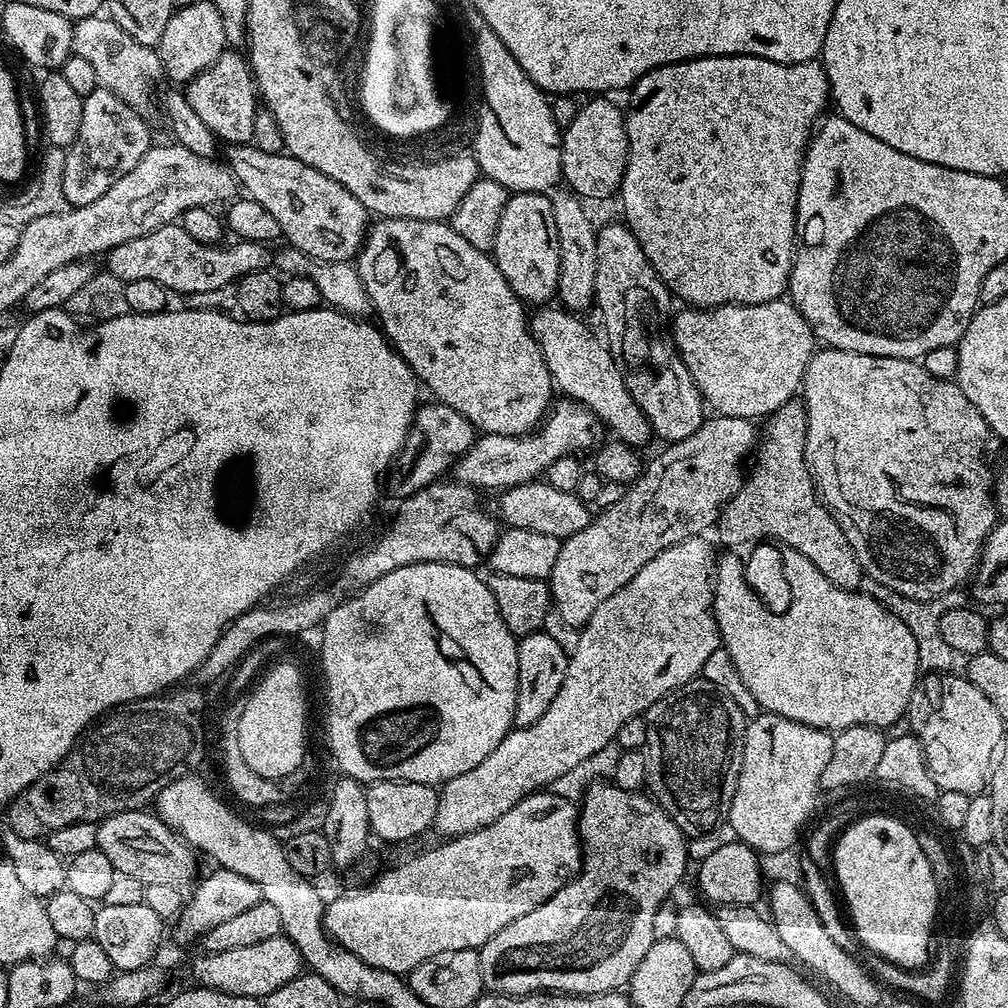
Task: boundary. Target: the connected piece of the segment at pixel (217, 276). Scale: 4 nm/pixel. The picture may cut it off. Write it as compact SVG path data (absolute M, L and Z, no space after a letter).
M179 223L163 224L142 238L130 238L122 246L114 246L106 253L107 275L118 282L129 284L138 278L150 278L167 288L169 293L185 292L188 296L204 296L207 292L220 292L224 287L235 285L246 274L262 272L269 267L270 252L263 244L237 239L236 244L224 248L220 244L203 244L190 238Z

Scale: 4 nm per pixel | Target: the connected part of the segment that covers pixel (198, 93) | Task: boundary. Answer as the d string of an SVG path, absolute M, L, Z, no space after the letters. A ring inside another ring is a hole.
M225 50L205 72L188 81L186 95L191 109L202 118L218 141L228 146L252 143L258 89L243 51Z

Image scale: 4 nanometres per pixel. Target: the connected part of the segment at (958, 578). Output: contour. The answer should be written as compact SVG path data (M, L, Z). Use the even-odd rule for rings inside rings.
M824 346L812 353L804 371L802 403L808 412L804 457L812 481L816 483L820 499L846 534L864 574L874 578L874 582L882 582L882 586L890 586L890 590L898 590L898 594L915 600L937 600L947 592L957 591L961 587L959 584L967 585L975 573L984 541L998 523L994 472L988 469L984 461L984 443L990 440L988 424L970 403L970 398L966 398L966 394L962 394L962 390L952 380L934 378L934 374L924 369L923 363L915 360L871 356Z

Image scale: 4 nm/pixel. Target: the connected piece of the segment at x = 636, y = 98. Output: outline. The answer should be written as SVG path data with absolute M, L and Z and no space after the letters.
M703 56L650 70L632 85L630 95L632 97L624 112L628 161L620 183L618 201L624 207L623 223L638 238L646 258L668 291L677 301L684 300L680 302L697 308L717 308L719 304L761 304L781 299L788 290L792 253L796 250L796 207L804 152L818 121L825 115L824 107L830 104L828 75L824 73L823 63L807 60L801 64L783 64L757 56Z

